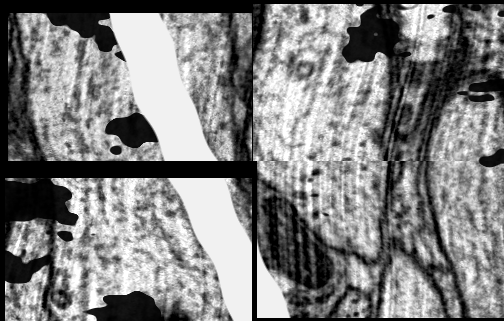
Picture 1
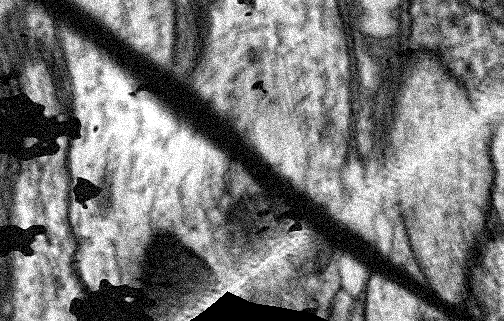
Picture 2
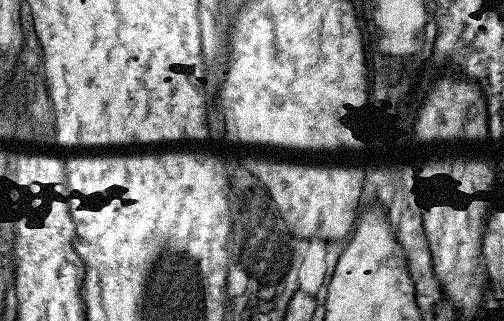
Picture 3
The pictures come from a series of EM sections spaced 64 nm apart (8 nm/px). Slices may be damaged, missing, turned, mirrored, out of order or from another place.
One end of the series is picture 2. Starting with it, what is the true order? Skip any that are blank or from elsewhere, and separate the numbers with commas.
2, 3, 1

